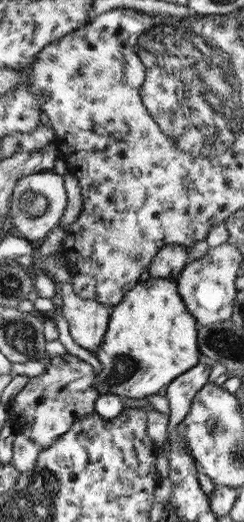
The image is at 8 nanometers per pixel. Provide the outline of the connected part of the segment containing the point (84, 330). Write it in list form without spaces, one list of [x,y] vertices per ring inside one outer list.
[[[69,283],[59,288],[58,294],[63,296],[59,299],[62,314],[73,341],[91,352],[99,349],[110,322],[107,306],[92,299],[81,299]]]

